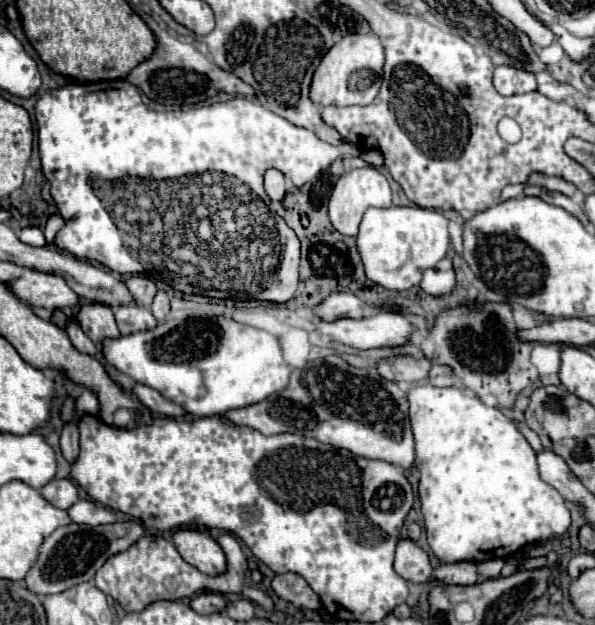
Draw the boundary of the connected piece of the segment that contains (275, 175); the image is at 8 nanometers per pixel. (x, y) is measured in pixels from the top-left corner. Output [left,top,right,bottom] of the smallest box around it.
[265,168,285,202]

